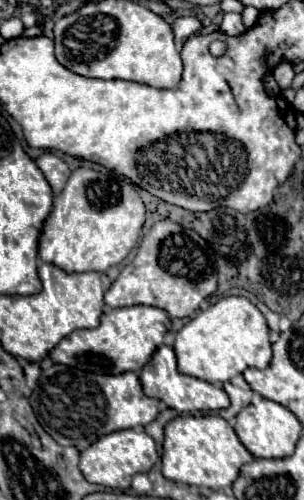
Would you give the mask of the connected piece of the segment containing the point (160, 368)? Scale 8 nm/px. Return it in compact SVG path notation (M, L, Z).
M163 346L159 348L151 360L143 366L141 374L139 374L139 380L141 380L141 386L143 386L143 392L151 398L157 398L157 400L163 400L169 408L175 408L179 412L195 412L195 410L221 410L221 408L227 408L229 406L229 396L225 394L223 388L215 386L215 384L209 384L205 380L199 380L199 378L193 378L193 376L187 376L187 374L181 374L177 370L177 362L175 362L175 354L171 348Z

